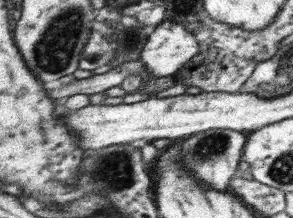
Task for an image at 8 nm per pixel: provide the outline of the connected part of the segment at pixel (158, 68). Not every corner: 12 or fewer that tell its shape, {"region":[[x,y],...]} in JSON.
{"region":[[164,19],[140,59],[152,80],[174,76],[200,52],[194,30]]}

